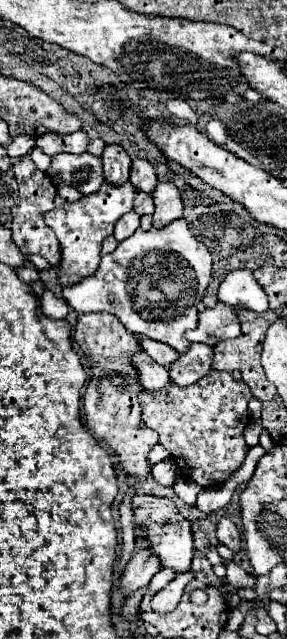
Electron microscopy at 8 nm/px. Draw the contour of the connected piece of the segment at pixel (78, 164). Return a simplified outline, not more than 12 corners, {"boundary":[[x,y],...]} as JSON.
{"boundary":[[59,153],[49,171],[79,193],[103,183],[101,159],[91,153]]}

